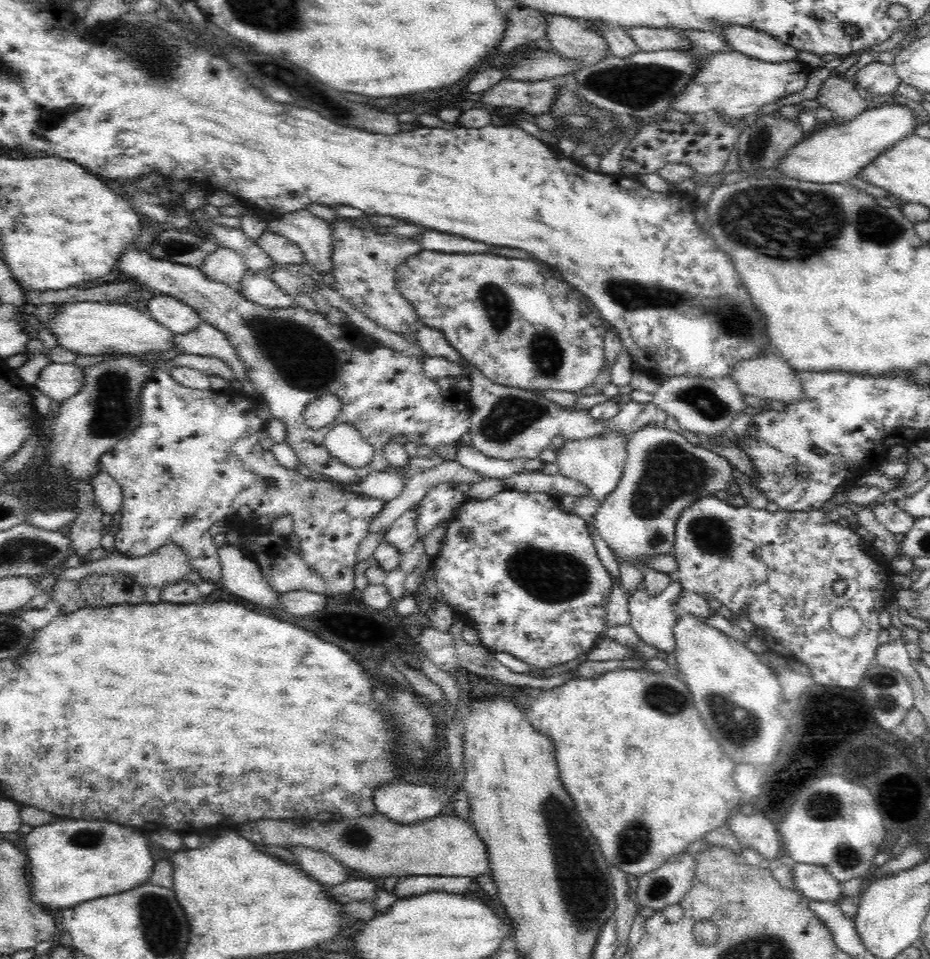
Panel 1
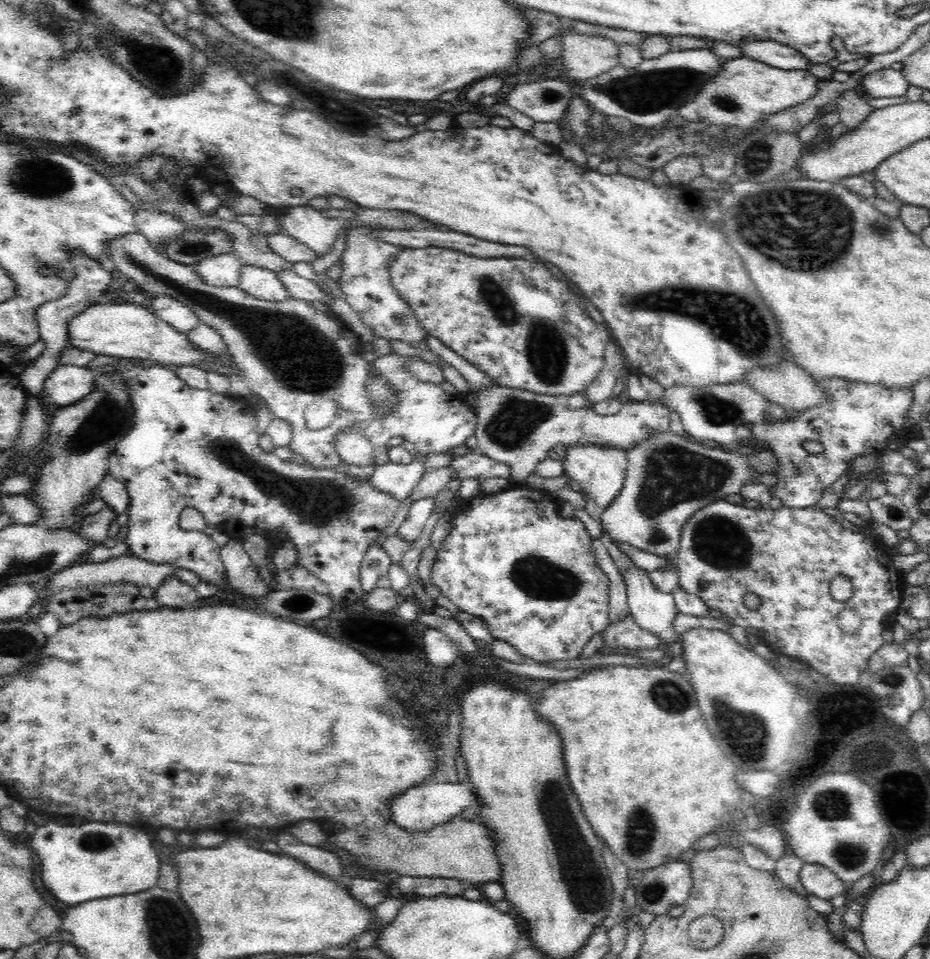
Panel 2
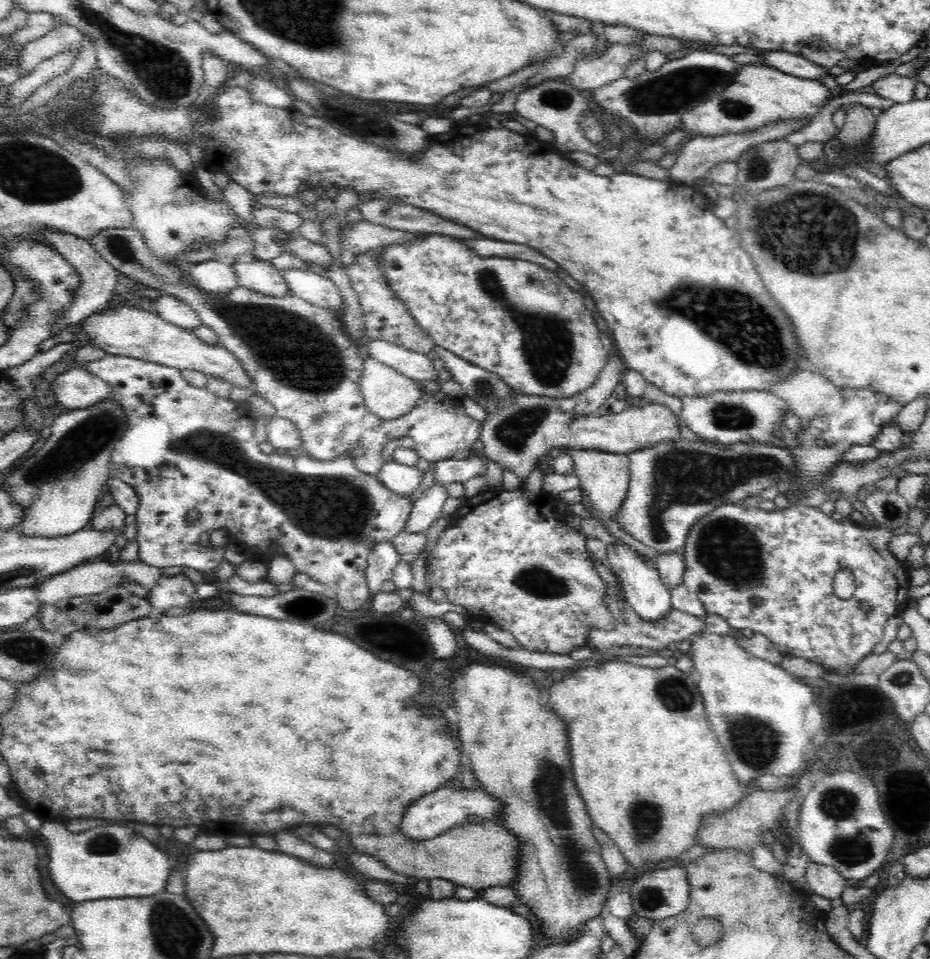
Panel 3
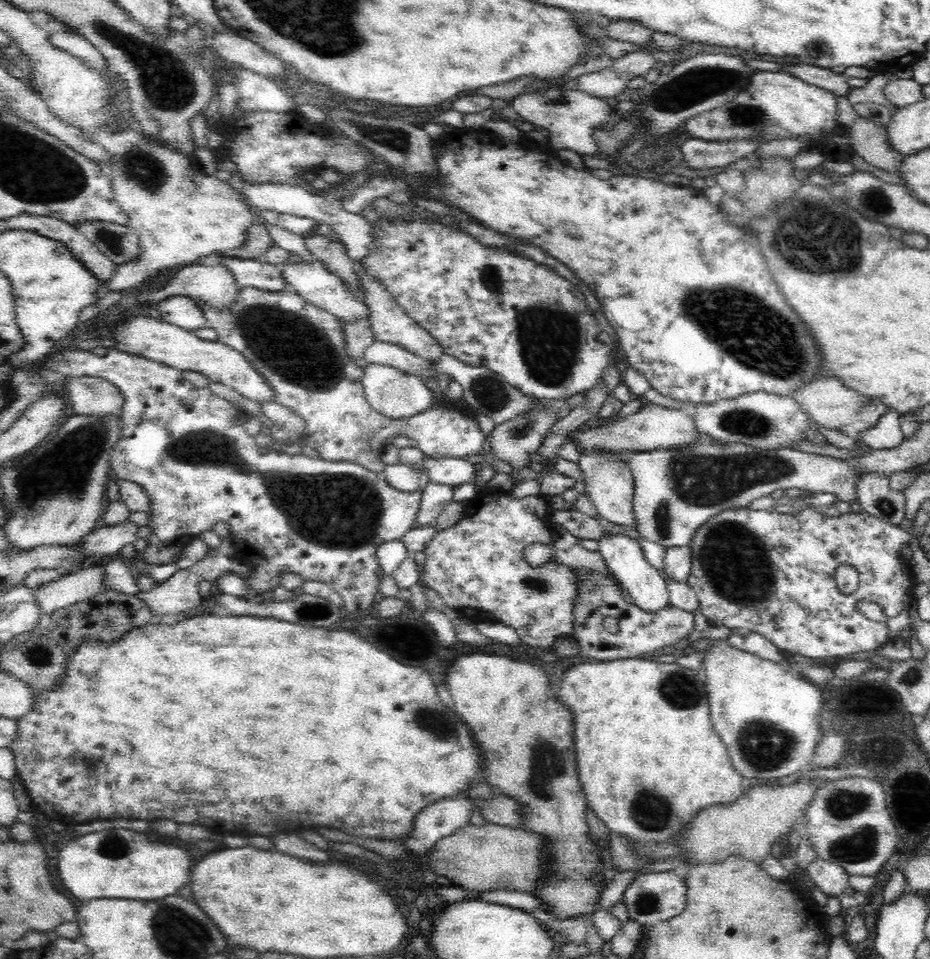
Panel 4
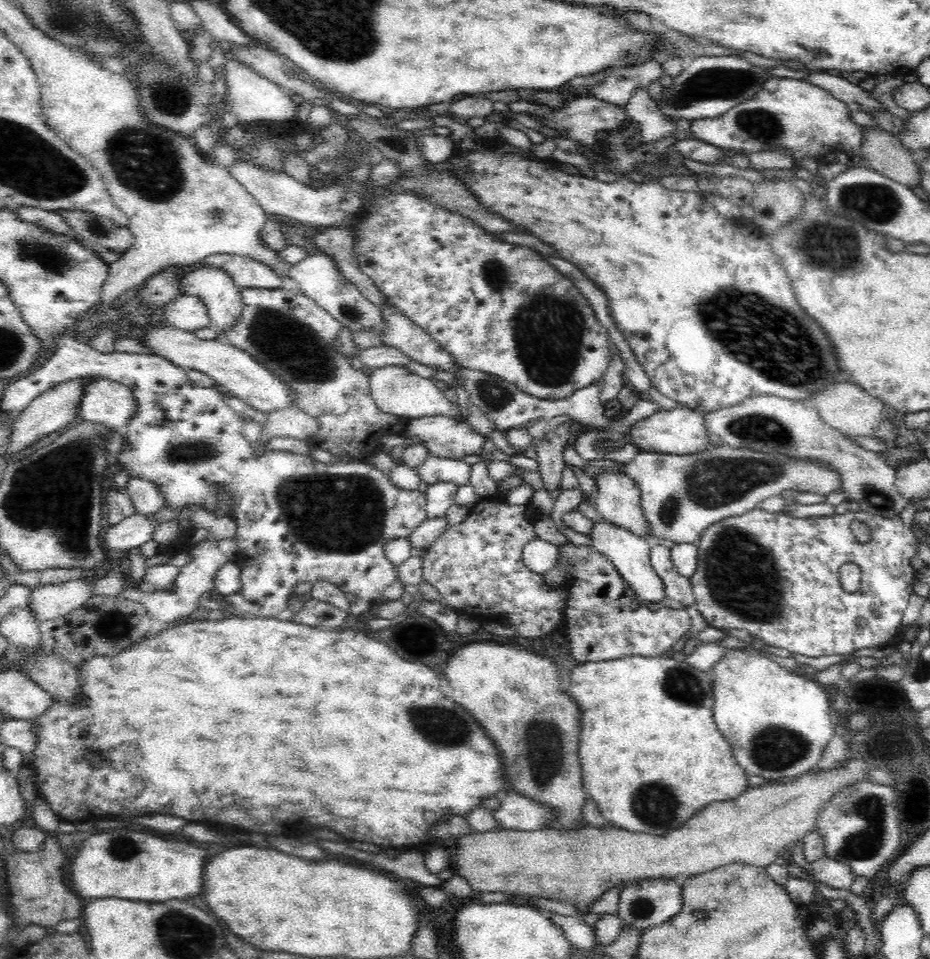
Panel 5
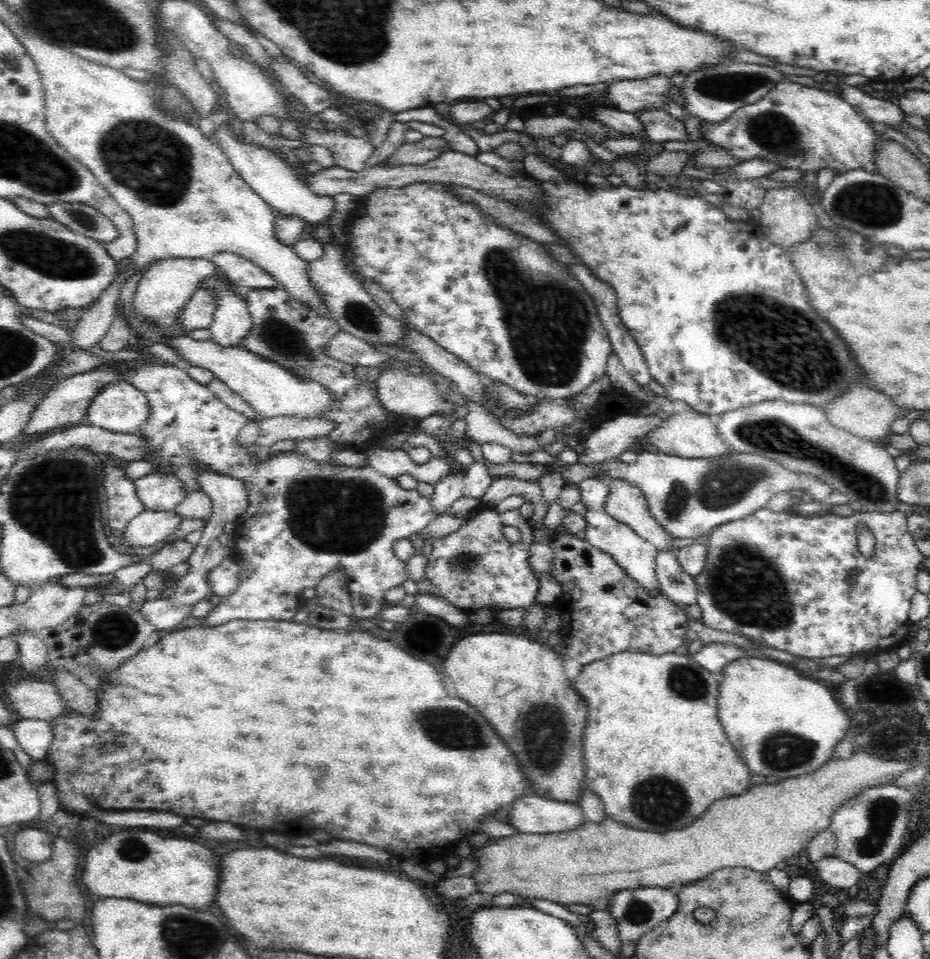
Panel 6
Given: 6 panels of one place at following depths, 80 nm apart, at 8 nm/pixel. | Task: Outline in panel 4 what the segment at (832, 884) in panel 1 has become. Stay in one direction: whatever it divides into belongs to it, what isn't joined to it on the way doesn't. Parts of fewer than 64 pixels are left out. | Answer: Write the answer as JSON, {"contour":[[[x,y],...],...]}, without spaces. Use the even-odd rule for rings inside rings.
{"contour":[[[819,859],[808,866],[807,873],[815,888],[828,896],[837,897],[849,887],[849,876],[840,864]]]}

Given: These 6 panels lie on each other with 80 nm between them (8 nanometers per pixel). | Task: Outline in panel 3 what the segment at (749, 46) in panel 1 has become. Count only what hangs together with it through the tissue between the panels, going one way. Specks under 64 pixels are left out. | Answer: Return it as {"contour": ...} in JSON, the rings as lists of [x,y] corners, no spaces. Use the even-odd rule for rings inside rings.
{"contour":[[[762,50],[760,55],[764,57],[765,64],[806,80],[818,80],[822,83],[822,78],[828,74],[828,67],[814,64],[803,56],[785,50]]]}

